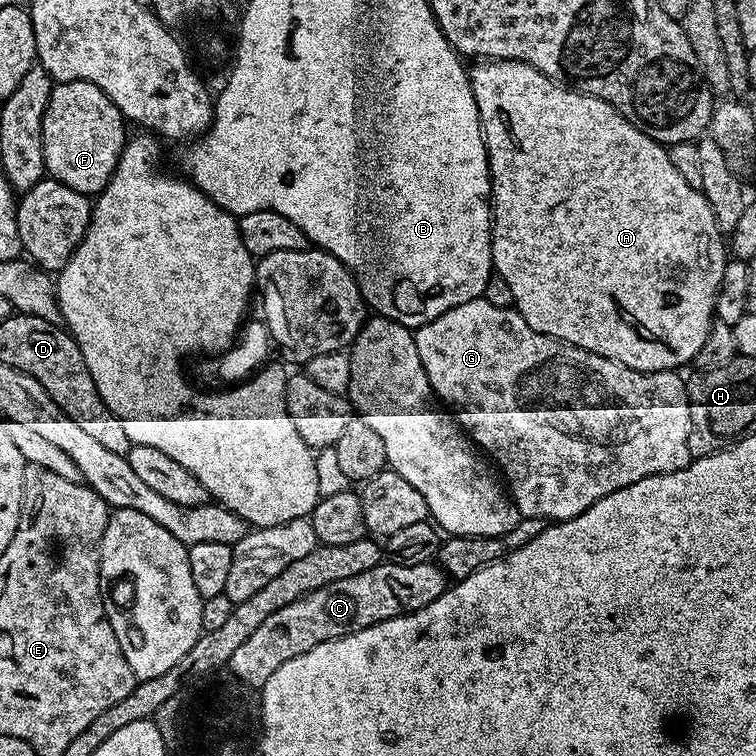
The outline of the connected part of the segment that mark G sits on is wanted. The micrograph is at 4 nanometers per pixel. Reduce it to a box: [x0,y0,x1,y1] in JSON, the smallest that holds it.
[414,298,694,522]

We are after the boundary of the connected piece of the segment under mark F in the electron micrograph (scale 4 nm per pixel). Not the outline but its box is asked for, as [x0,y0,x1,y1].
[42,82,126,194]

